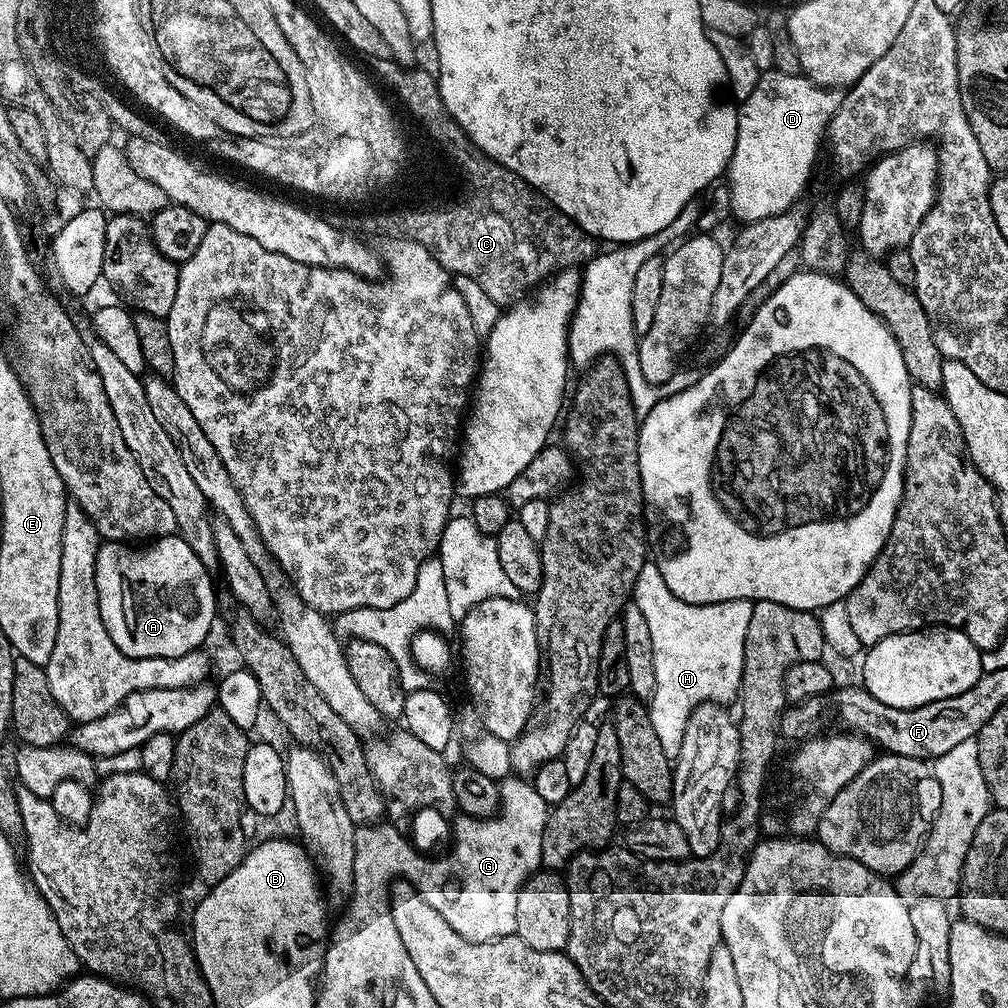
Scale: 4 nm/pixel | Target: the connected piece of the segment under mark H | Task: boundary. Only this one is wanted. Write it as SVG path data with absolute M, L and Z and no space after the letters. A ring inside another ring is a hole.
M647 562L637 576L634 603L650 625L654 646L654 694L647 701L650 722L668 759L680 756L686 722L699 704L731 705L737 699L744 665L746 626L750 626L753 601L731 600L713 604L687 604L670 594L655 562Z

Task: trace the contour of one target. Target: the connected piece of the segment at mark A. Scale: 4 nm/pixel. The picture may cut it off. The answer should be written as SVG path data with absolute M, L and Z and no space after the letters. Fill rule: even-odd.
M178 534L161 536L145 543L143 547L133 546L128 542L101 543L98 558L96 559L96 569L94 570L96 589L98 590L98 610L102 614L102 622L110 634L114 646L118 646L118 650L122 650L122 654L133 656L135 660L138 658L174 658L177 660L182 654L197 651L203 645L200 643L207 638L208 631L212 628L212 619L216 616L216 592L212 589L212 580L208 576L211 576L209 569L202 566L198 554L194 554L194 550L190 550L188 543Z

